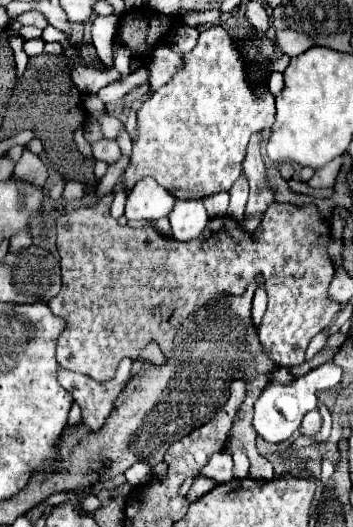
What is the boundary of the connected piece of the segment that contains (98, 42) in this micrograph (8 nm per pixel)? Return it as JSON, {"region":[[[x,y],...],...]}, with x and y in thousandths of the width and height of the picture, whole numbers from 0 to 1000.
{"region":[[[272,30],[261,38],[261,83],[272,87],[272,99],[283,106],[283,114],[295,118],[300,129],[317,129],[317,114],[312,114],[312,80],[334,57],[340,38],[329,34],[295,34],[295,30]]]}

